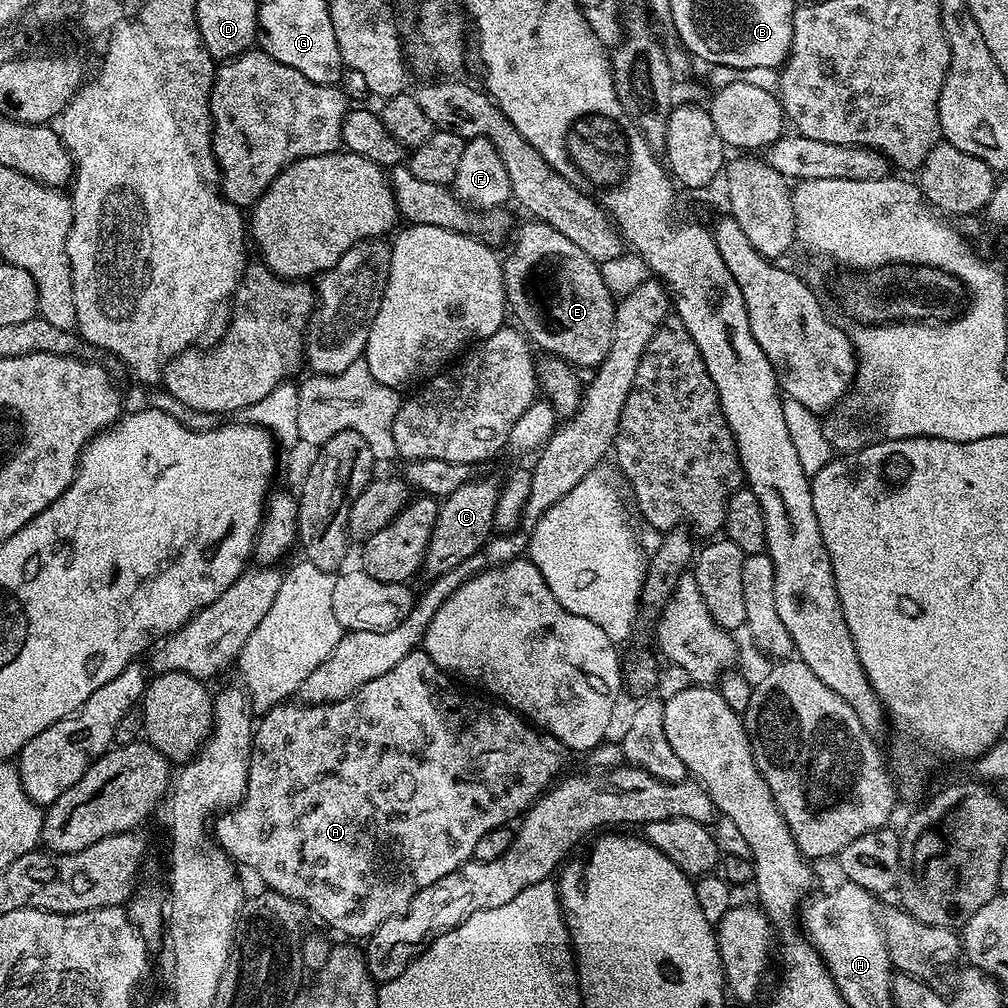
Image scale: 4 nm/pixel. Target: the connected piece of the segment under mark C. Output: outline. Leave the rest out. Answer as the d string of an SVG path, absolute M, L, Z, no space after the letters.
M473 478L466 486L458 486L454 494L439 501L436 529L432 531L422 565L423 571L429 572L429 577L441 576L454 566L466 562L466 558L473 556L488 543L494 532L494 510L499 497L497 481Z

